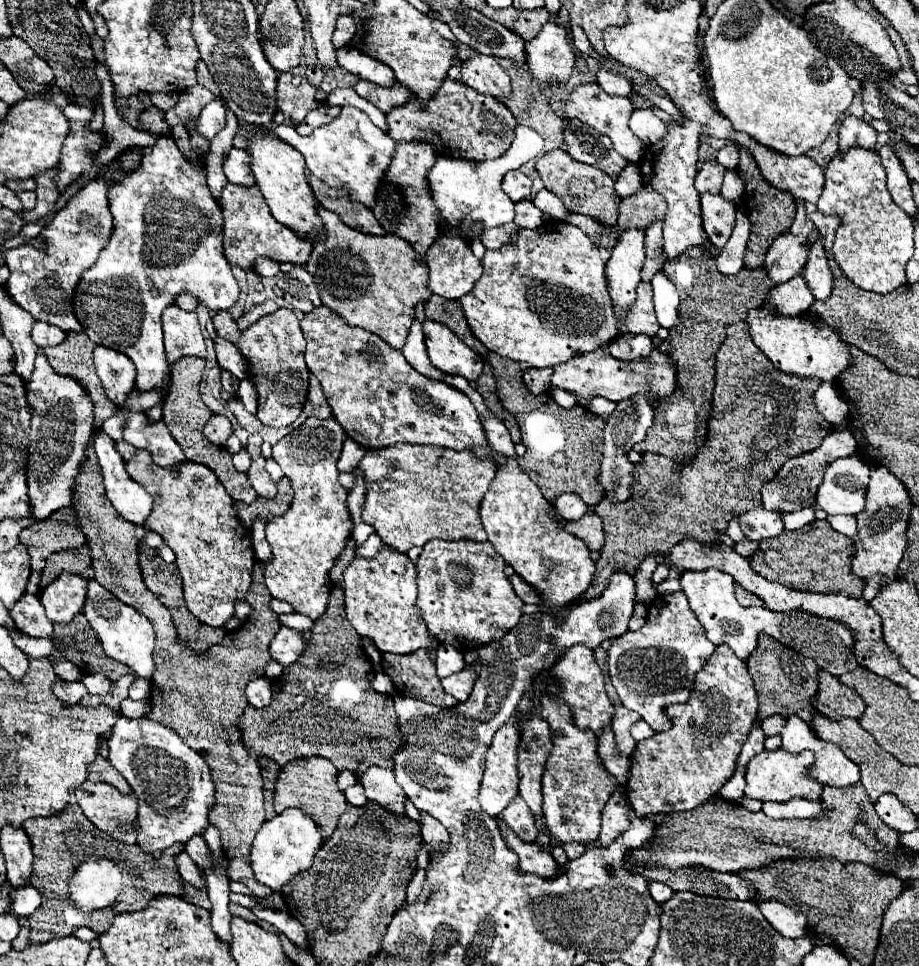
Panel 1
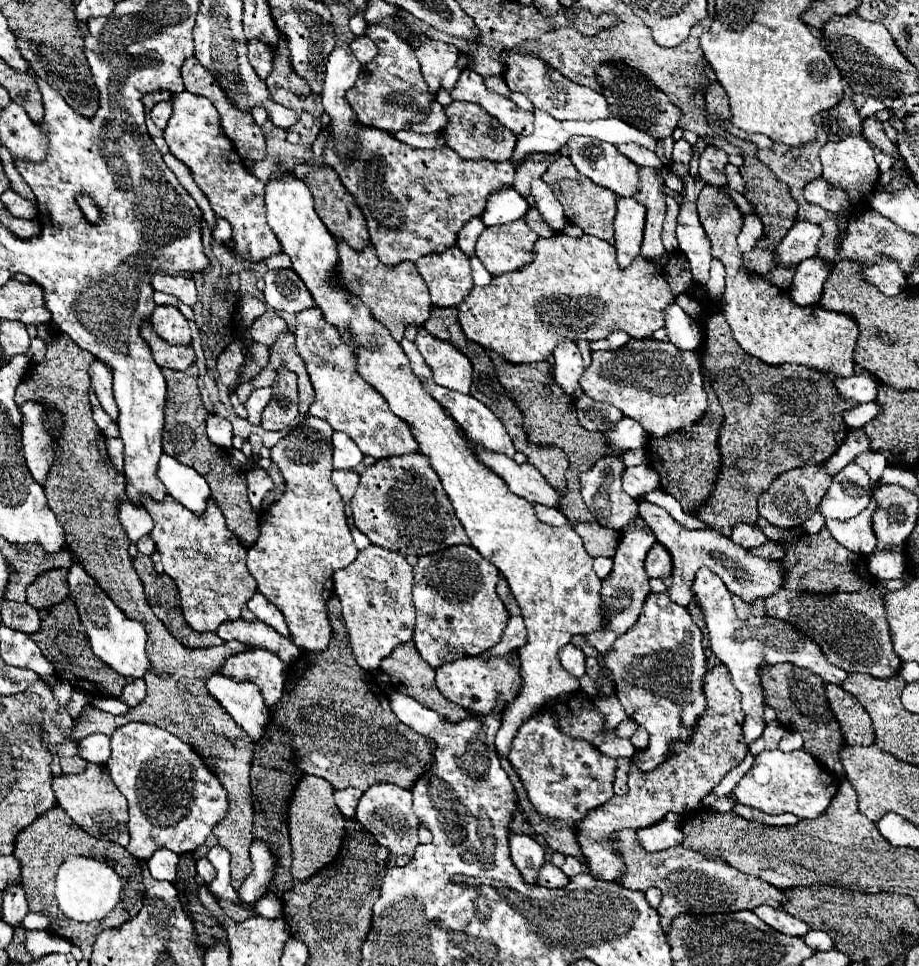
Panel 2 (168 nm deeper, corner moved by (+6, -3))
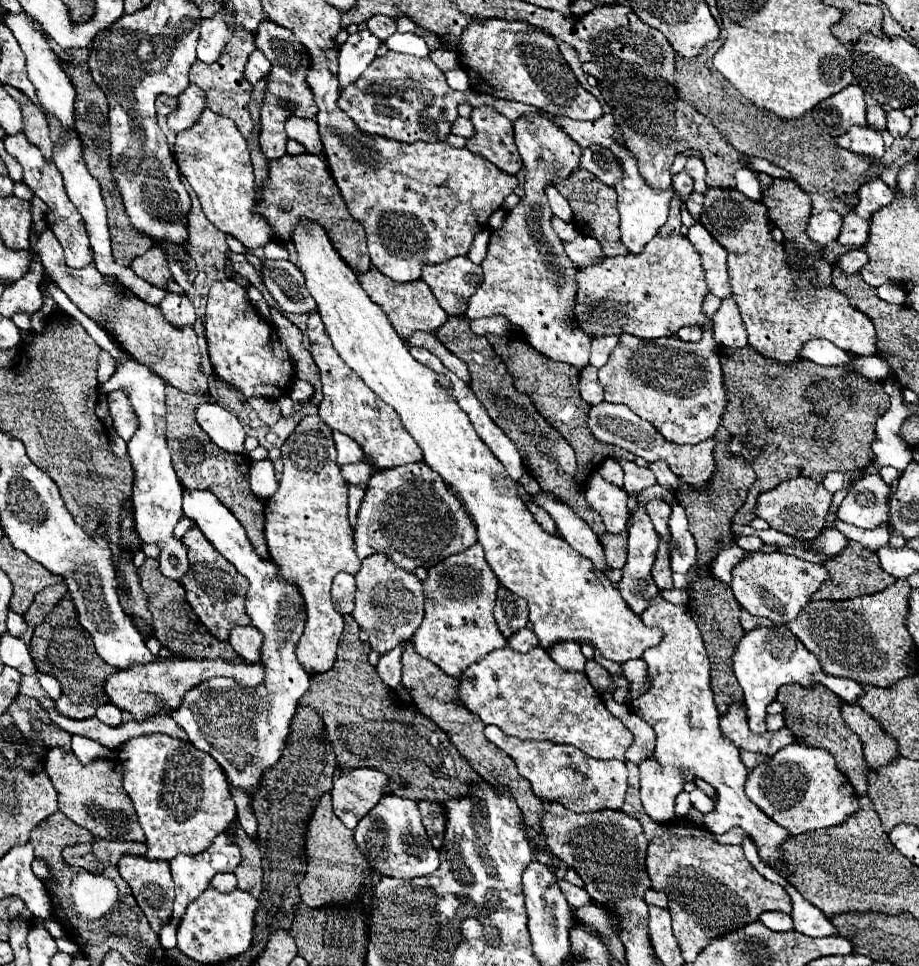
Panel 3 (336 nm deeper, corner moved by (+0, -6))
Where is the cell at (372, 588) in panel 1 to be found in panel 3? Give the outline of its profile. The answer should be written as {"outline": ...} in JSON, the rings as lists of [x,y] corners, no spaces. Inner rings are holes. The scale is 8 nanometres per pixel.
{"outline":[[[373,554],[365,558],[355,580],[357,580],[357,590],[355,590],[353,618],[359,624],[359,628],[367,634],[371,650],[383,656],[395,646],[411,640],[423,620],[425,596],[421,580],[413,572],[407,572],[397,564],[393,564],[383,554]]]}

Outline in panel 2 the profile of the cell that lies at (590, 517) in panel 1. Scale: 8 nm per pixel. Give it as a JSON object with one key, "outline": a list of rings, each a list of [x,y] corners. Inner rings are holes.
{"outline":[[[577,523],[573,525],[577,535],[583,539],[585,549],[591,557],[613,557],[619,545],[619,533],[599,523]]]}

